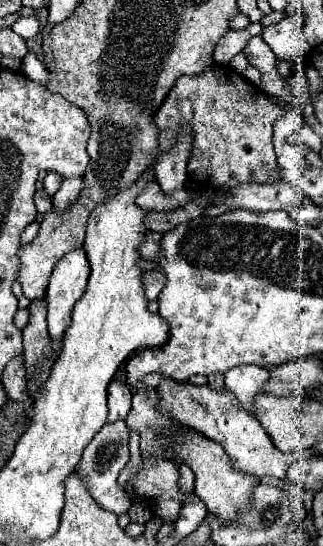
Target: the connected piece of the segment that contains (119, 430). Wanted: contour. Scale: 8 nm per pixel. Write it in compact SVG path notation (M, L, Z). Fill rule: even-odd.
M125 422L105 424L105 426L95 434L95 438L89 442L89 446L85 448L83 458L81 458L79 466L77 466L77 472L85 478L87 488L89 488L89 492L91 492L91 496L95 498L95 502L97 502L101 508L111 510L111 512L117 514L117 516L125 514L125 512L131 508L129 496L127 496L125 490L117 484L119 472L121 472L121 470L125 468L125 464L129 462L127 442L129 442L129 428L125 426Z

